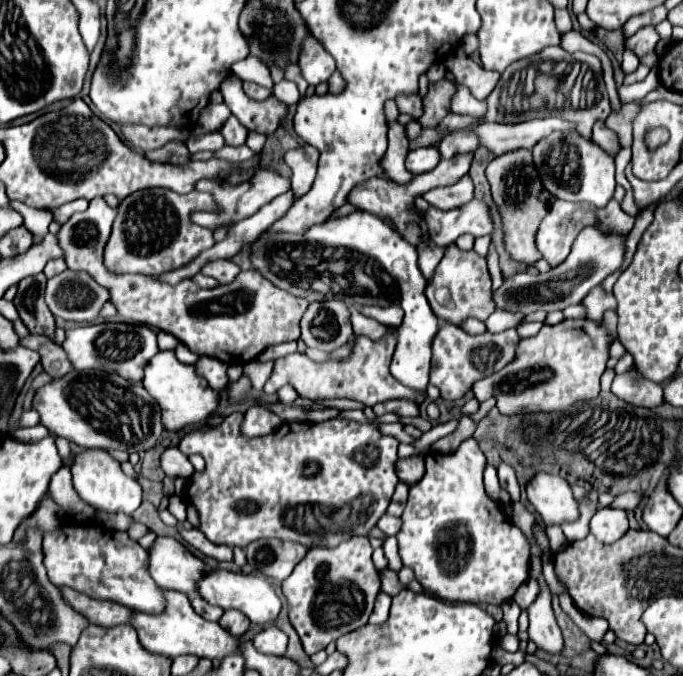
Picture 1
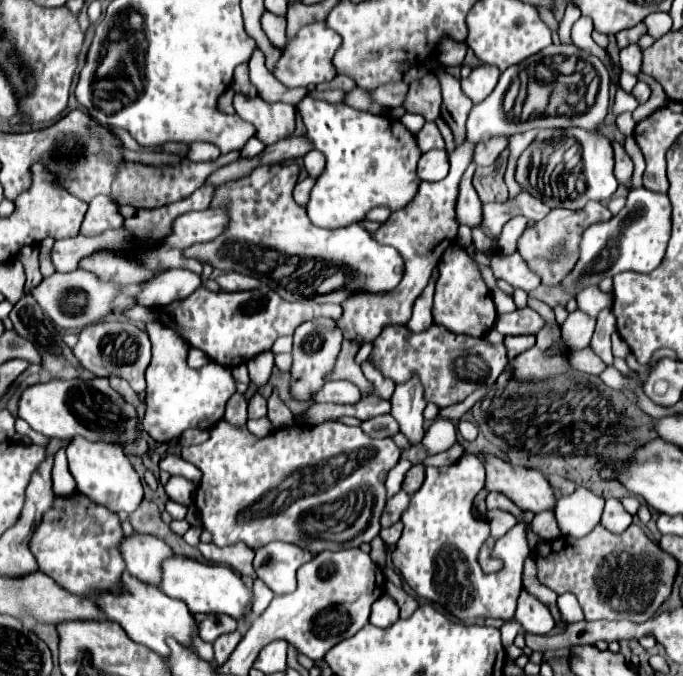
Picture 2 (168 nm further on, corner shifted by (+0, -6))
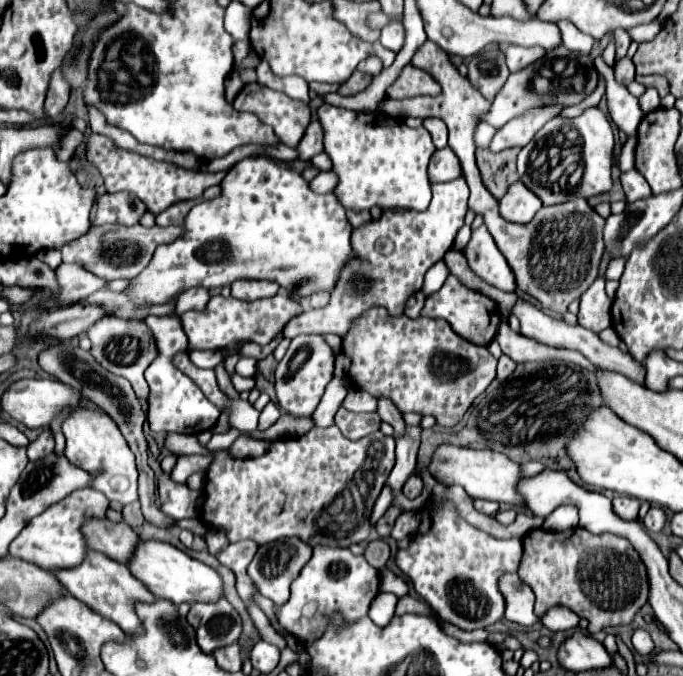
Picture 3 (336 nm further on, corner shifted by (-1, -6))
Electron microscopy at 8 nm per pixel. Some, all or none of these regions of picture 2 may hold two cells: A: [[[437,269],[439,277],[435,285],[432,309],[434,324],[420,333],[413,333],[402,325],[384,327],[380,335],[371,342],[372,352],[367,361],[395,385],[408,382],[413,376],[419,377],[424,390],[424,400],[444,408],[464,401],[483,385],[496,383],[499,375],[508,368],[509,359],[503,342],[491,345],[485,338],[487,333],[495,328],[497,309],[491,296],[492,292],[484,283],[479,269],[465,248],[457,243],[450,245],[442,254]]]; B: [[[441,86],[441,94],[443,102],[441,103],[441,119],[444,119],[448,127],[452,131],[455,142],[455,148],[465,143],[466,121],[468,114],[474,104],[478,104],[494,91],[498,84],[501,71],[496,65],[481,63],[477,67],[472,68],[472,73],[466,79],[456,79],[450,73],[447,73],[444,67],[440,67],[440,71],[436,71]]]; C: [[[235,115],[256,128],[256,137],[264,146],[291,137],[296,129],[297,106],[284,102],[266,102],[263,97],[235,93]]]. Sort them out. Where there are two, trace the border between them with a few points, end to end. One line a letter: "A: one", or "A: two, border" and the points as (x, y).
A: two, border (434, 323), (442, 324), (457, 333), (484, 338)
B: two, border (461, 79), (461, 90), (474, 103)
C: one

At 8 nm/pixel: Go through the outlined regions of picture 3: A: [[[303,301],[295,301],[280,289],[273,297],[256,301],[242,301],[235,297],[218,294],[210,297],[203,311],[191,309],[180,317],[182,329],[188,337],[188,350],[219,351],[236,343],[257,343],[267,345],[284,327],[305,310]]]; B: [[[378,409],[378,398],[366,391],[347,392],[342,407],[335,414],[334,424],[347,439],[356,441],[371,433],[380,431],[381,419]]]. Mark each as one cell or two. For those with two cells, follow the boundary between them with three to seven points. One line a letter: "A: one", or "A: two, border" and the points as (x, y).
A: one
B: two, border (342, 407), (353, 412), (376, 411)

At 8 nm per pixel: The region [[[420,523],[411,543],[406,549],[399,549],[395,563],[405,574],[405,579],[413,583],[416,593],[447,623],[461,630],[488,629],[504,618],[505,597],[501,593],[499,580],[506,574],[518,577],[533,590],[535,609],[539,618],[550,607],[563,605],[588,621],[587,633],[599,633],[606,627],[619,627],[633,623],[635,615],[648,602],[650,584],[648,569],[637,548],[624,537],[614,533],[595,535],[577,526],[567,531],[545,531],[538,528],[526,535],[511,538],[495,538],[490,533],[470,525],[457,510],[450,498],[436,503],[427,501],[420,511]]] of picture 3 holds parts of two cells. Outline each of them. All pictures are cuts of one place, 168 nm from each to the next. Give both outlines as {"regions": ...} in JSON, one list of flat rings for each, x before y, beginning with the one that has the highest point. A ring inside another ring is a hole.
{"regions":[[[450,498,436,503,427,501,420,511,420,523,411,543,406,549,399,549,395,563,405,574,405,579,413,583,416,593,447,623,461,630,488,629,504,618,505,597,501,593,499,580,506,574,518,574,523,558,522,537,495,538,490,533,470,525,457,510]],[[577,526,576,529,560,532,538,528,522,536,522,542,523,558,518,577,533,590,536,598,534,607,539,618,550,607,563,605,573,610,580,618,584,617,589,623,587,633,593,635,606,627,627,626,633,623,635,615,648,602,650,584,646,563,637,548,624,537,618,537,609,532,595,535]]]}

